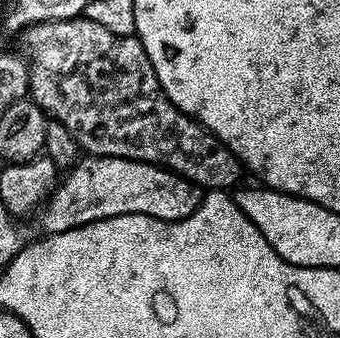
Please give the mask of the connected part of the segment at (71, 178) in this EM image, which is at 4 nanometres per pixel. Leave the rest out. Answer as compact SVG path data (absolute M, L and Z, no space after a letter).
M82 156L73 167L65 171L64 177L55 186L54 193L45 203L44 209L41 211L41 214L43 213L42 226L46 229L47 235L52 235L68 232L72 228L84 224L92 224L96 220L108 220L112 216L128 216L129 214L147 214L156 220L179 222L192 216L192 212L196 212L196 208L200 208L203 197L202 187L176 172L165 170L163 166L127 158Z

